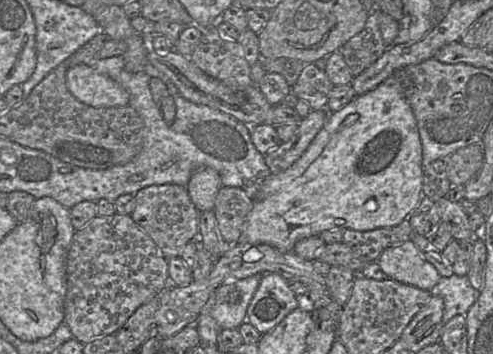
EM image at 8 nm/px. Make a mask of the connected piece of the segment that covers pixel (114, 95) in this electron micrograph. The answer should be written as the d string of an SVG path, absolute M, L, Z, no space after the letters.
M87 64L69 68L66 85L73 96L92 107L129 105L129 94L124 88Z

